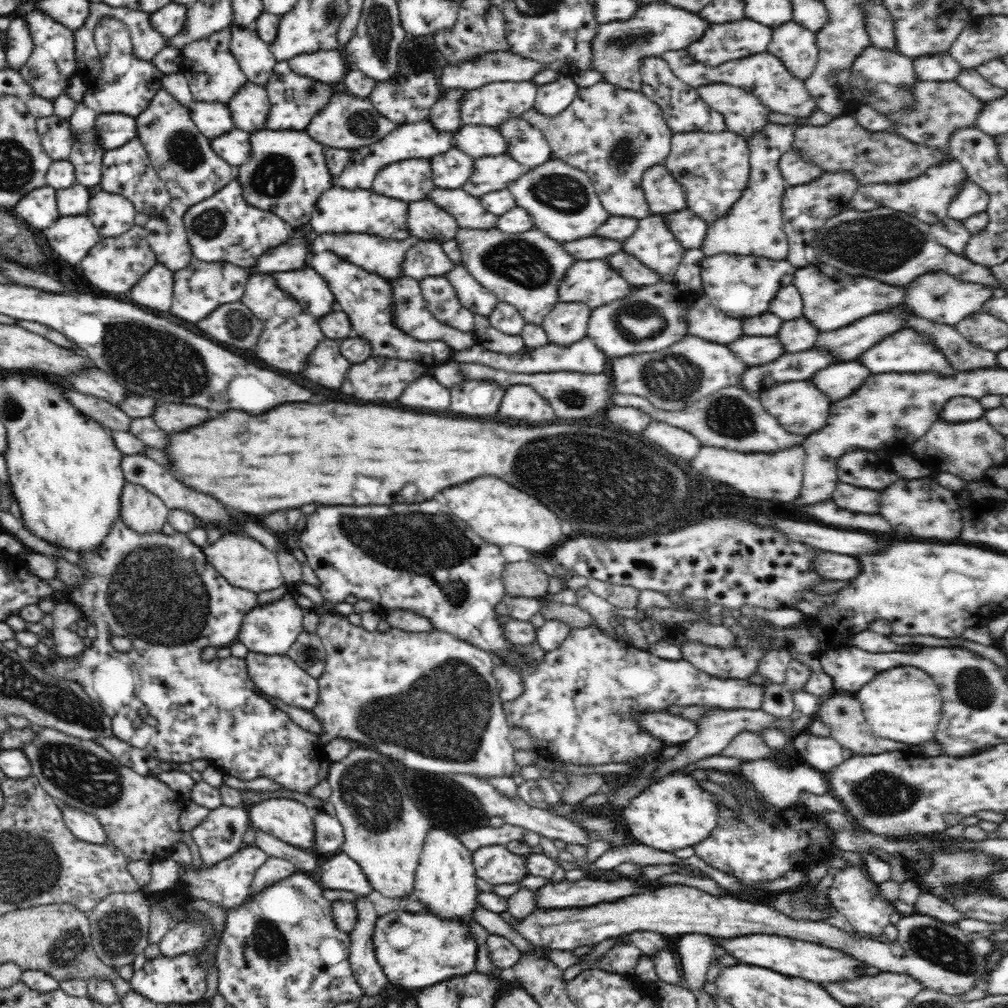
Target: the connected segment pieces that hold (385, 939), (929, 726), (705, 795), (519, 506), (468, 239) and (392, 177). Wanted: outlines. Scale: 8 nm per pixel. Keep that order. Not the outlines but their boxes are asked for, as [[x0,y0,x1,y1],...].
[[372,910,478,989],[854,666,942,744],[622,773,720,853],[442,476,564,556],[456,228,577,323],[371,158,435,202]]

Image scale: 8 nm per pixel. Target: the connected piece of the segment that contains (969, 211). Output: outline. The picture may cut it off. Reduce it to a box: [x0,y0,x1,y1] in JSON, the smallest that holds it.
[947,179,988,221]

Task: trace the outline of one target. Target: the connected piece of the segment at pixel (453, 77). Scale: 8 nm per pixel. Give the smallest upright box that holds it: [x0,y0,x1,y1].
[439,50,546,90]

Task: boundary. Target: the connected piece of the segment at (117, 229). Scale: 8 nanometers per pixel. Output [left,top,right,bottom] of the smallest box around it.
[86,191,136,238]

